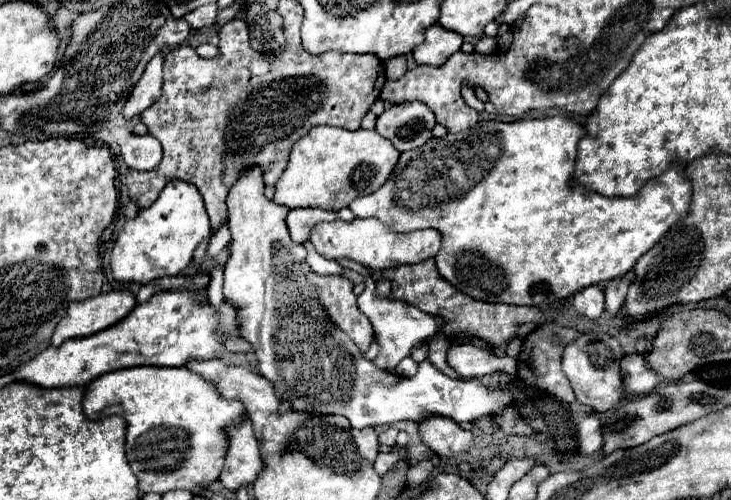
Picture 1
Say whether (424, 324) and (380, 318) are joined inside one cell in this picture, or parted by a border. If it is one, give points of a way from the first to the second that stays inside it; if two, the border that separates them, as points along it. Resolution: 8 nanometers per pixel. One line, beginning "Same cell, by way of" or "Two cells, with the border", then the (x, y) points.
Same cell, by way of (404, 323)

